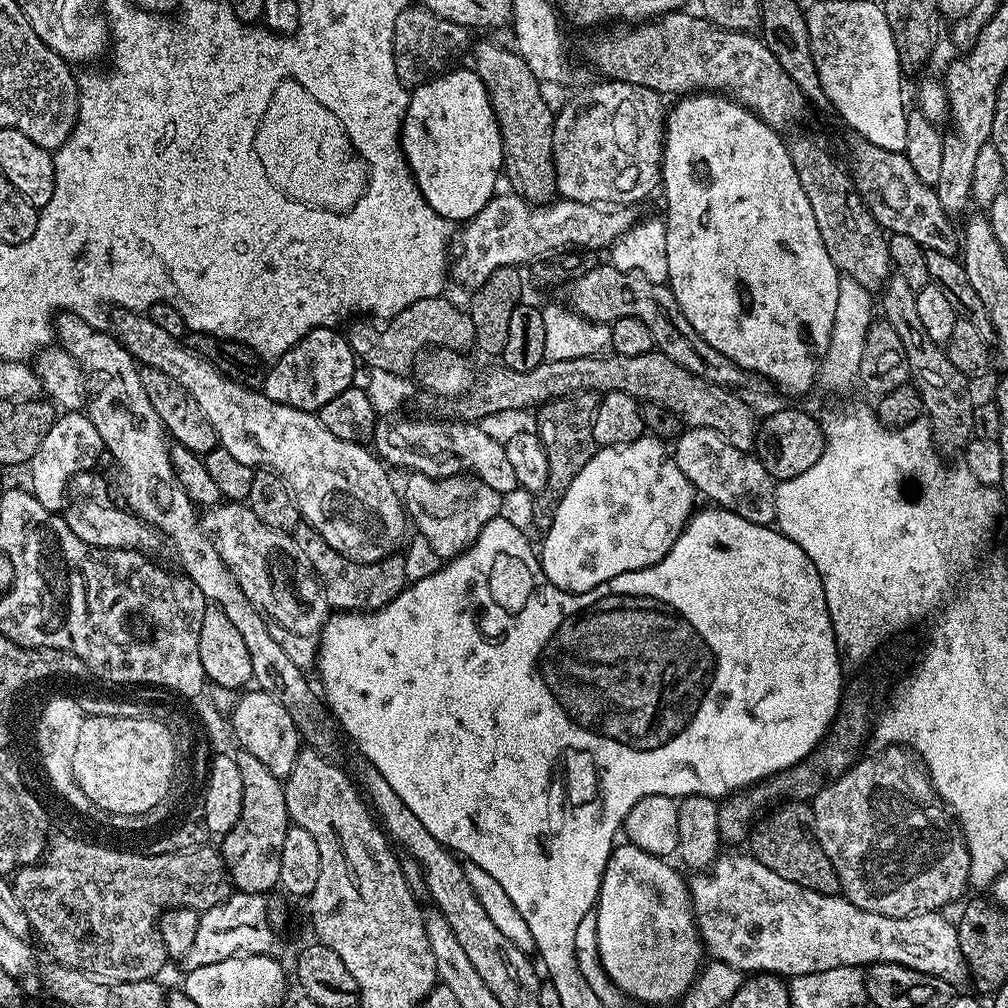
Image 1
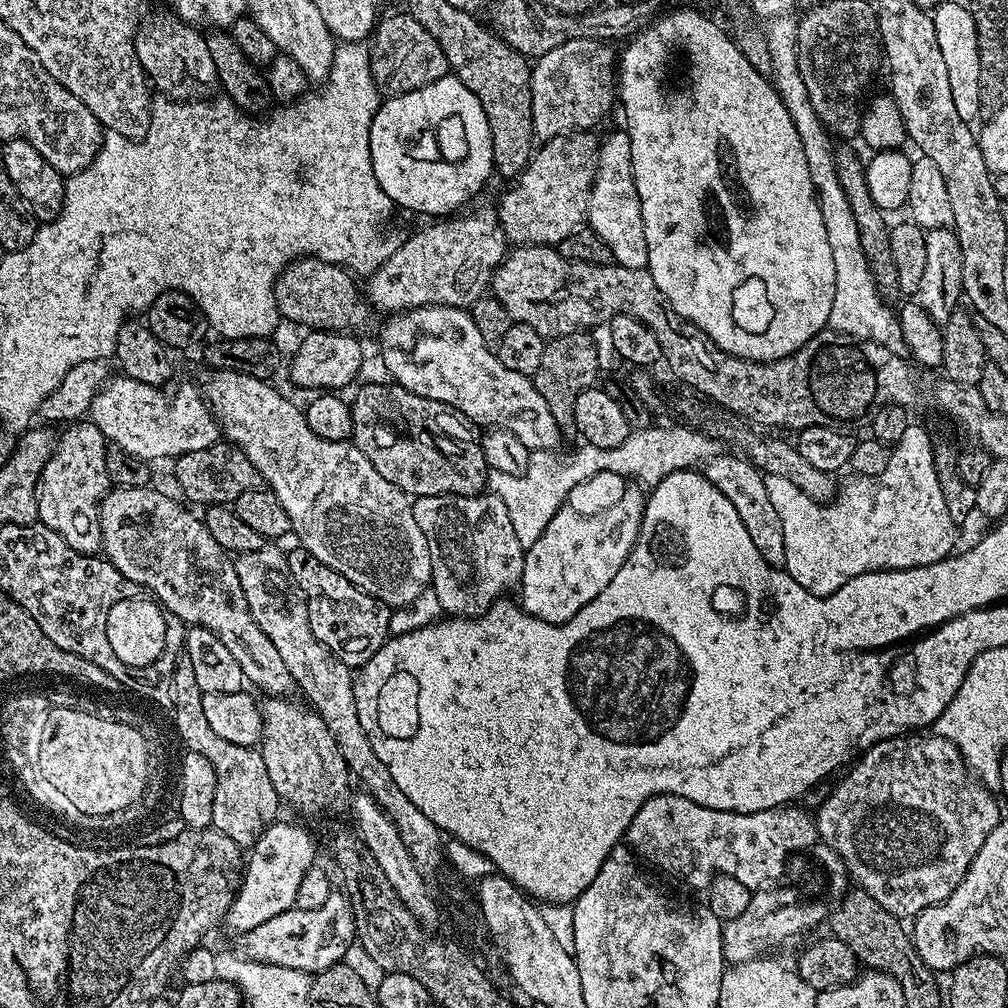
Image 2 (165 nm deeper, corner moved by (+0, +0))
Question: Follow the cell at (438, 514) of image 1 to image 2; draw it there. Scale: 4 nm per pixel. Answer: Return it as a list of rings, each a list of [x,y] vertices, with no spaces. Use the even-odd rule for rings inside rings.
[[[491,494],[479,496],[418,496],[412,500],[414,519],[422,526],[430,550],[432,567],[431,591],[436,591],[441,613],[453,616],[480,616],[505,595],[507,588],[515,589],[520,583],[524,565],[525,548],[514,534],[510,514],[506,514],[506,502]]]

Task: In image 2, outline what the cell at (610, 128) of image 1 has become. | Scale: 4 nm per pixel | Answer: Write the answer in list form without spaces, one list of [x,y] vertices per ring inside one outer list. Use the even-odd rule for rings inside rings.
[[[588,130],[571,132],[569,136],[559,136],[543,141],[533,151],[532,159],[518,177],[518,182],[500,200],[498,223],[505,237],[516,246],[558,246],[570,234],[585,227],[588,218],[588,199],[592,193],[592,183],[596,180],[596,157],[598,140]]]

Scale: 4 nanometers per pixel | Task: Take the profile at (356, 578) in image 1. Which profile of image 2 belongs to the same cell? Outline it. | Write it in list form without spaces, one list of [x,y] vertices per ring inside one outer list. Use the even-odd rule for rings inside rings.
[[[303,546],[291,549],[290,563],[293,569],[298,570],[299,583],[308,584],[306,603],[310,630],[314,630],[314,636],[347,668],[359,670],[363,664],[370,662],[370,658],[374,658],[384,641],[389,639],[388,627],[392,624],[393,609],[354,586],[354,582],[338,574],[338,570],[330,570],[330,566],[319,564]]]

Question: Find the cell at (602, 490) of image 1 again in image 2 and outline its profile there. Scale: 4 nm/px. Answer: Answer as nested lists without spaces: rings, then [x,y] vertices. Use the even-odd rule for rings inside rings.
[[[600,472],[597,476],[591,476],[586,482],[582,482],[579,491],[564,499],[563,506],[554,514],[554,518],[550,520],[538,542],[531,544],[525,551],[518,585],[518,593],[520,592],[518,603],[525,612],[542,622],[551,624],[566,622],[574,618],[574,614],[578,614],[582,606],[598,598],[598,594],[606,590],[614,574],[622,570],[622,562],[626,562],[640,533],[646,499],[643,491],[640,493],[636,488],[624,488],[624,484],[626,484],[625,477],[619,476],[617,472]]]

